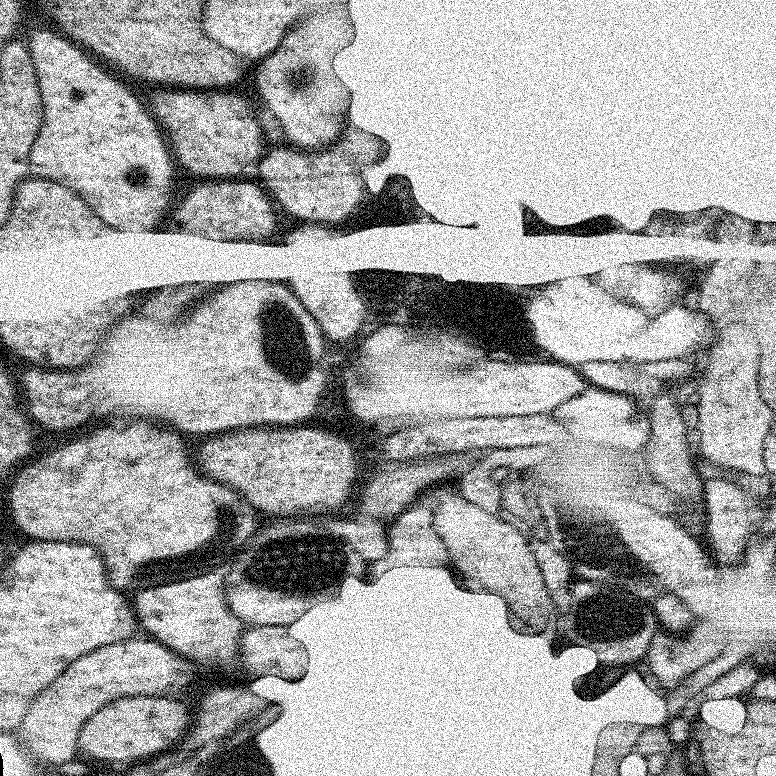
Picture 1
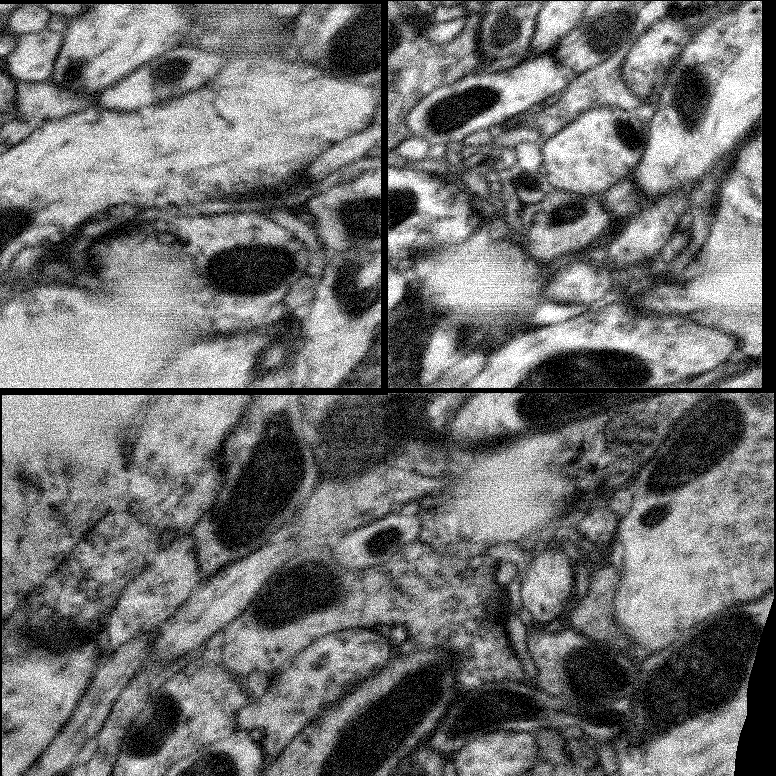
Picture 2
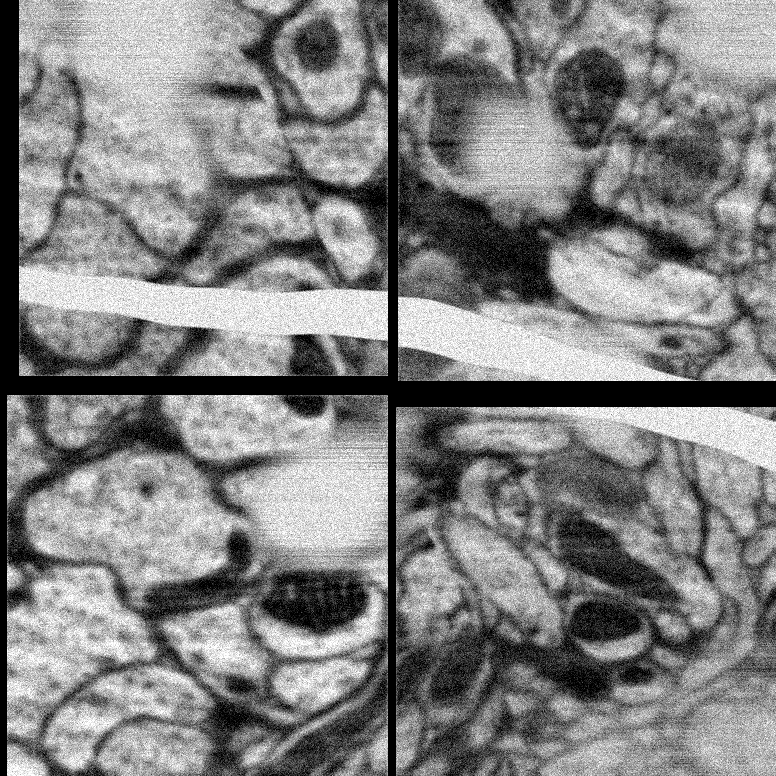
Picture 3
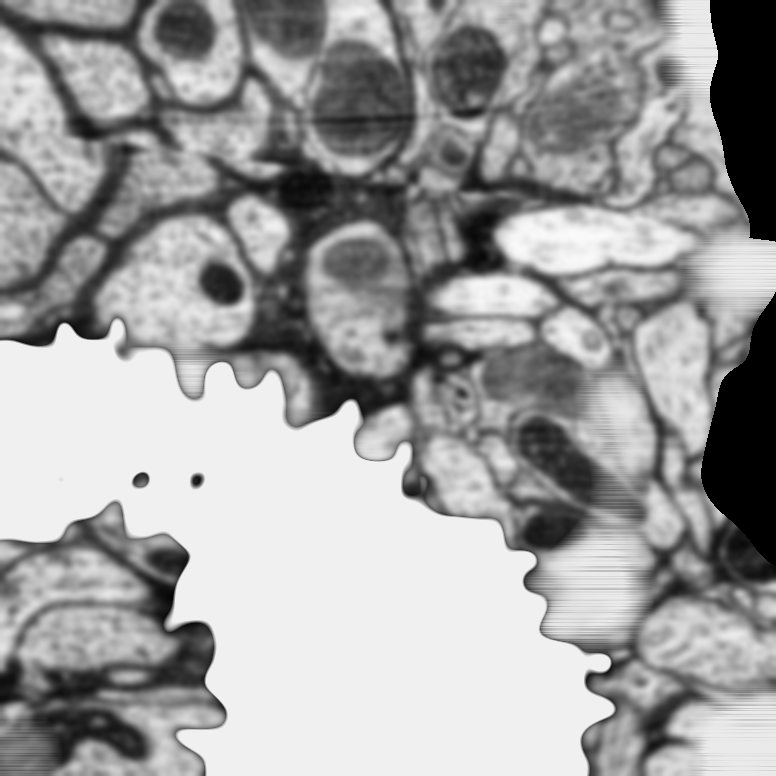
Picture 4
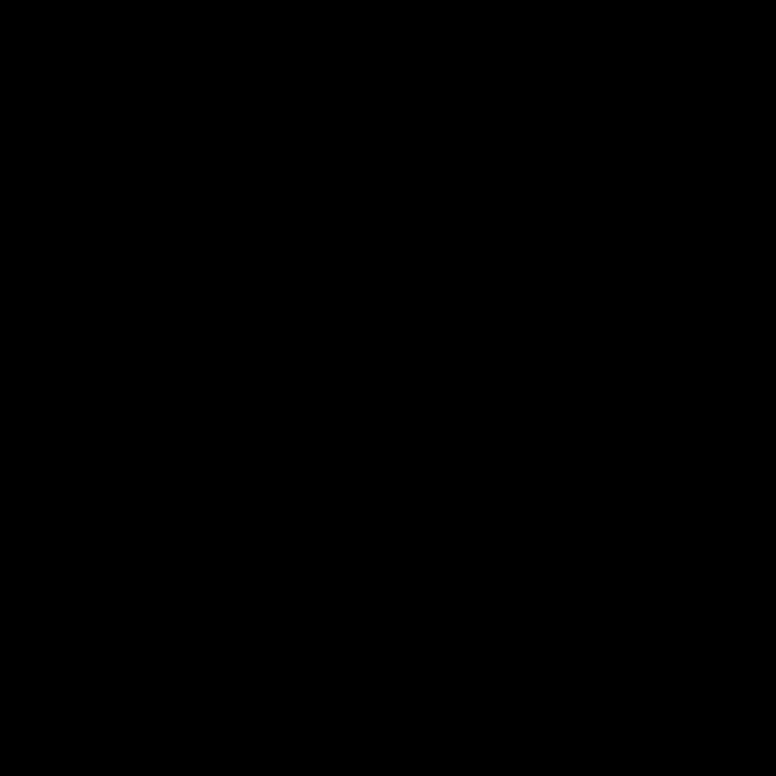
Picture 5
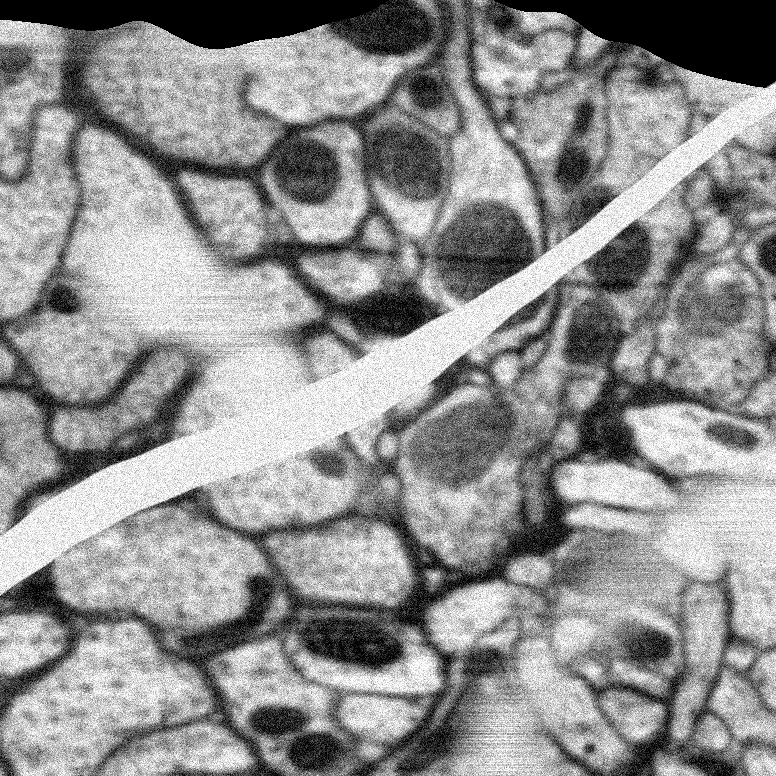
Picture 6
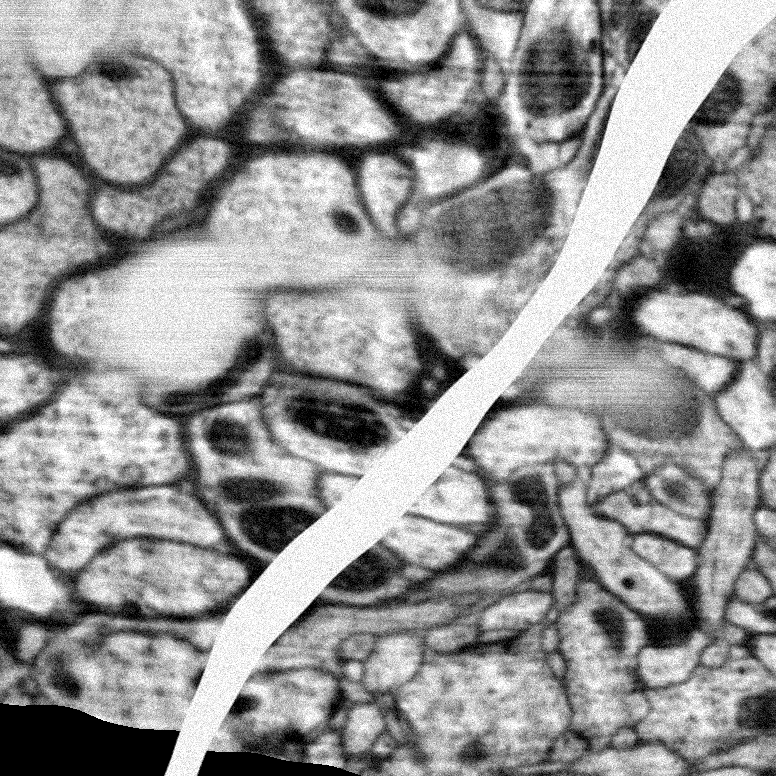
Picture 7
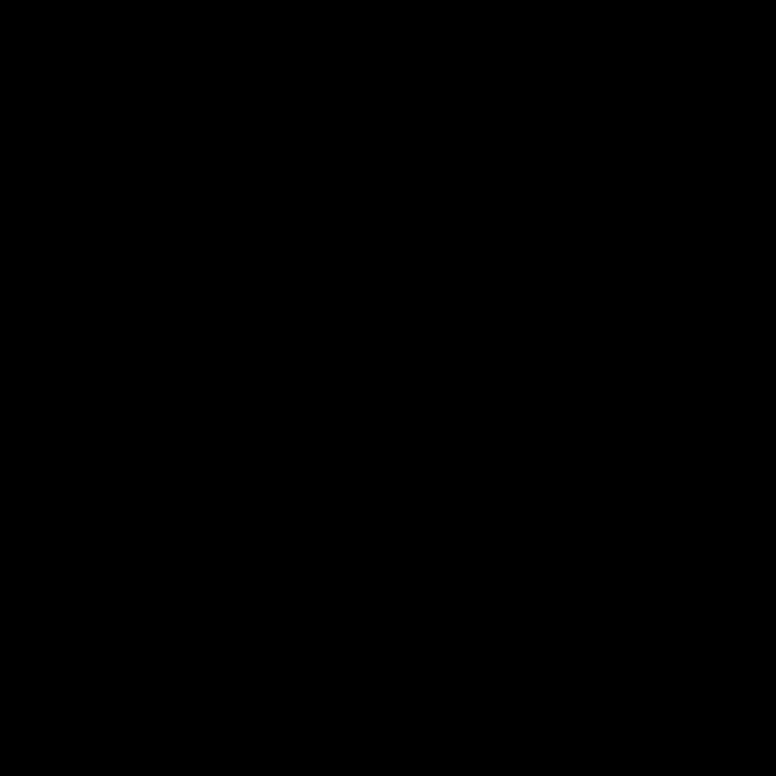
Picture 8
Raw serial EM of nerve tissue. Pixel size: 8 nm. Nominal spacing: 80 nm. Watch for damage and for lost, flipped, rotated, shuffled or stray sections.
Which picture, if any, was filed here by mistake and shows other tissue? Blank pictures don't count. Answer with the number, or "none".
2

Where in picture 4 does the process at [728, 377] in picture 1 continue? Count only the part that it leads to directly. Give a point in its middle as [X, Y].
[671, 354]

